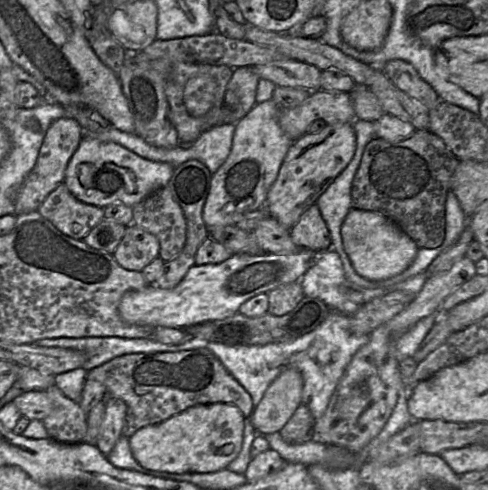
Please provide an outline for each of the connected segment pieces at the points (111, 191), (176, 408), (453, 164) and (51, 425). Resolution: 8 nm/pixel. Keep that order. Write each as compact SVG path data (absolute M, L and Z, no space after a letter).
M84 134L67 165L64 183L84 203L105 208L111 203L121 202L134 207L150 194L167 186L174 169L167 162L145 159L118 143L100 141L91 134Z
M208 349L126 354L115 357L110 361L87 371L86 378L103 383L106 390L112 394L112 397L124 401L127 410L122 433L126 437L131 437L136 431L144 426L163 422L189 407L199 404L233 404L240 409L245 418L249 418L254 409L250 394Z
M416 129L410 137L395 143L373 138L364 148L352 181L352 207L383 214L395 222L419 248L437 248L445 238L445 202L458 162L459 159L450 152L444 141L428 130Z
M56 386L46 389L52 410L42 421L49 438L61 443L83 442L87 433L87 414L81 405L67 398Z

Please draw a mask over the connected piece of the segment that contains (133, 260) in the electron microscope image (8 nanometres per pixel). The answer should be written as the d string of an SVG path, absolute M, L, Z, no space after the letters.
M133 224L126 226L125 234L113 253L115 260L127 270L140 271L159 257L158 238Z

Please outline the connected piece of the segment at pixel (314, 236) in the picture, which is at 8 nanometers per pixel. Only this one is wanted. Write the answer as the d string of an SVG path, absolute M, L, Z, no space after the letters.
M315 203L302 213L290 229L290 236L293 243L301 249L314 252L331 249L331 234Z

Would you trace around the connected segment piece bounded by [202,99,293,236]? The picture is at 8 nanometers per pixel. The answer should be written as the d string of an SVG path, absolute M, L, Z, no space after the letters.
M272 100L256 103L236 124L231 151L225 162L212 174L209 193L203 206L203 220L209 232L219 226L234 226L245 212L265 205L267 192L277 178L280 166L293 141L285 134L278 122L280 107Z

